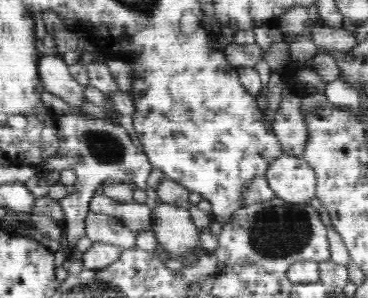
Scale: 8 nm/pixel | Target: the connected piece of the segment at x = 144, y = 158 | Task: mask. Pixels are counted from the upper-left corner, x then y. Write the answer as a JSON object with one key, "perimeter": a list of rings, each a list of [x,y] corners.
{"perimeter":[[[77,109],[76,114],[65,114],[57,118],[56,126],[56,136],[59,140],[57,154],[53,154],[47,160],[47,164],[39,170],[39,176],[51,187],[58,182],[60,167],[66,165],[72,168],[77,175],[74,192],[58,201],[64,214],[61,224],[67,235],[69,251],[66,254],[69,259],[77,255],[73,246],[86,234],[85,218],[90,212],[88,206],[95,193],[100,191],[100,186],[105,182],[129,183],[136,188],[146,190],[152,164],[148,162],[148,156],[133,143],[125,128],[115,126],[103,118],[83,115]]]}

